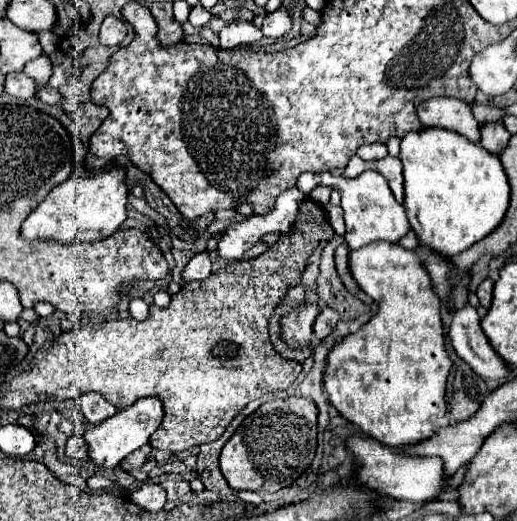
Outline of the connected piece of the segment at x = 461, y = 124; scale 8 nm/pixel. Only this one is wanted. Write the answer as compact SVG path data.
M431 98L417 108L419 120L429 128L453 130L471 142L479 144L479 122L475 120L471 106L455 98Z

